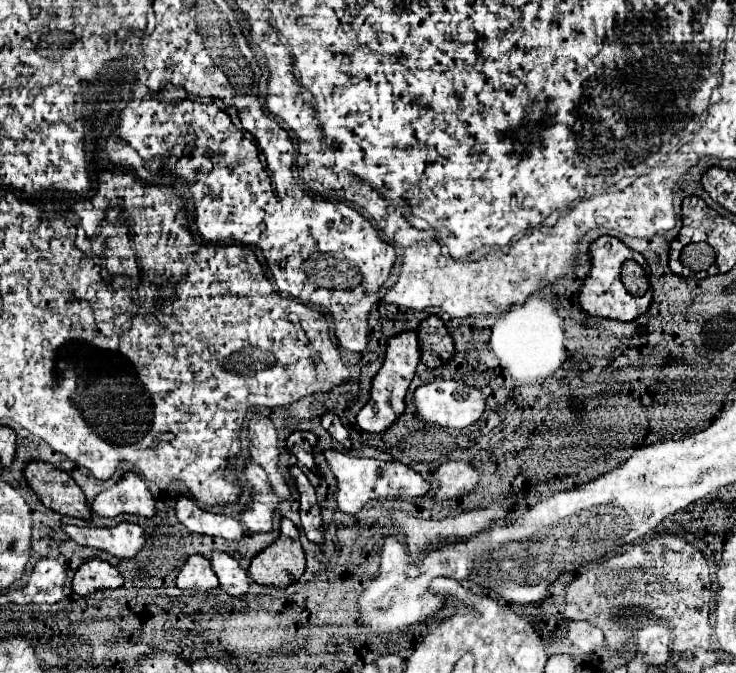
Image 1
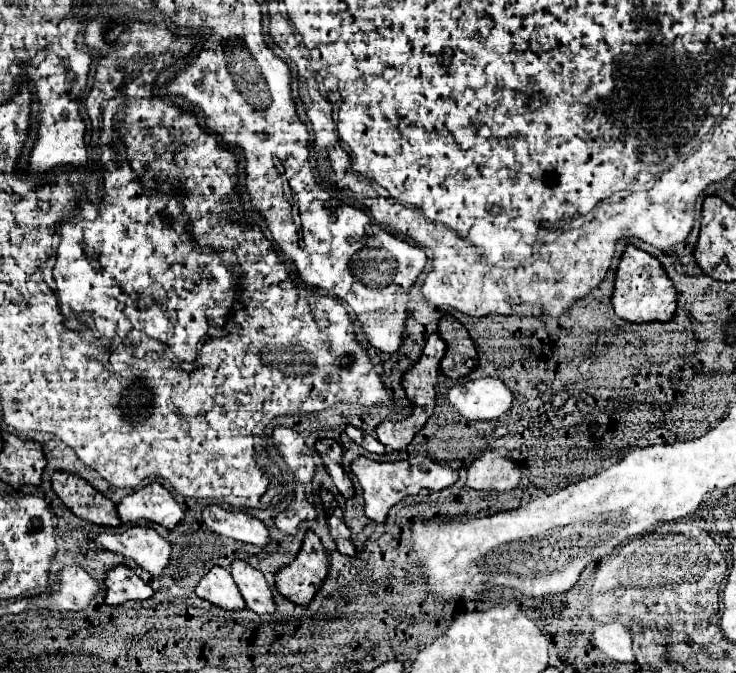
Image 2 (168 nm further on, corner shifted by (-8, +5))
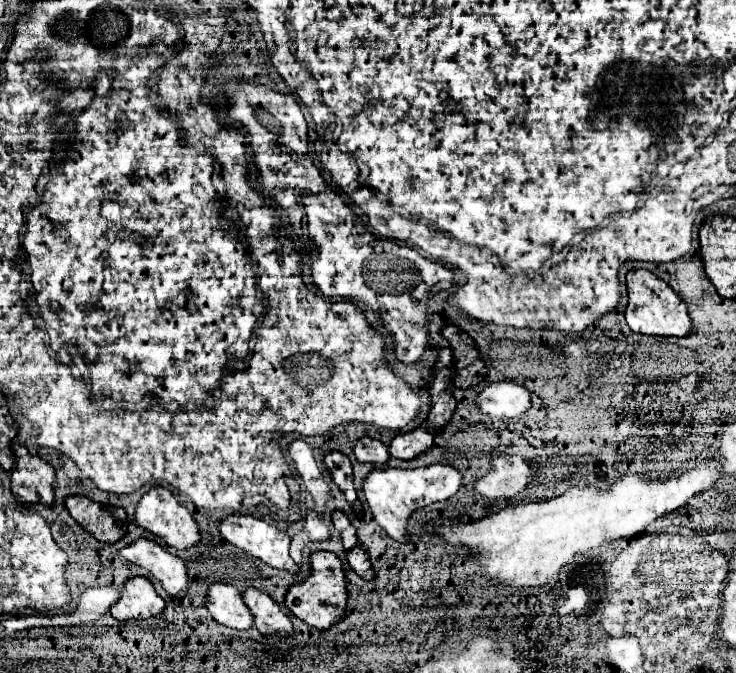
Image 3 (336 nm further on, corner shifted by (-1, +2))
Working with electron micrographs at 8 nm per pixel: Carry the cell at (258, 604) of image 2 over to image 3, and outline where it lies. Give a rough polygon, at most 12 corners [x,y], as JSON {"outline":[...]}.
{"outline":[[256,587],[242,591],[262,635],[292,633],[276,601]]}

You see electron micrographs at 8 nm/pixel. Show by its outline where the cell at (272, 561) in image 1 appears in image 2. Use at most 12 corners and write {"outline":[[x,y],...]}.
{"outline":[[305,552],[277,572],[279,592],[309,606],[329,574],[327,552]]}

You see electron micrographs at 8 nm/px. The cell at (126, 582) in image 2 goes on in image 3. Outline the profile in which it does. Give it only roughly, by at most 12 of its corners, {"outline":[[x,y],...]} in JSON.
{"outline":[[130,577],[112,603],[118,621],[148,619],[164,609],[146,577]]}

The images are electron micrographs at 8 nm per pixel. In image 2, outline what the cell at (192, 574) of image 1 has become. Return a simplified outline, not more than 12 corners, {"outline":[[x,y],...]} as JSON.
{"outline":[[213,566],[195,592],[223,610],[245,602],[231,574]]}

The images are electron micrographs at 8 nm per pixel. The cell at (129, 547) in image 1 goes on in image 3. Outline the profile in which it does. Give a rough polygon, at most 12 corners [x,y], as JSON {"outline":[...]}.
{"outline":[[142,537],[118,555],[148,569],[168,595],[184,595],[182,559]]}

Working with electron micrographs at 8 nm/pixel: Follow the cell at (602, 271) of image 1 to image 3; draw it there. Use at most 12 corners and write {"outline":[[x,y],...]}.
{"outline":[[646,269],[626,273],[634,333],[690,333],[684,301]]}

